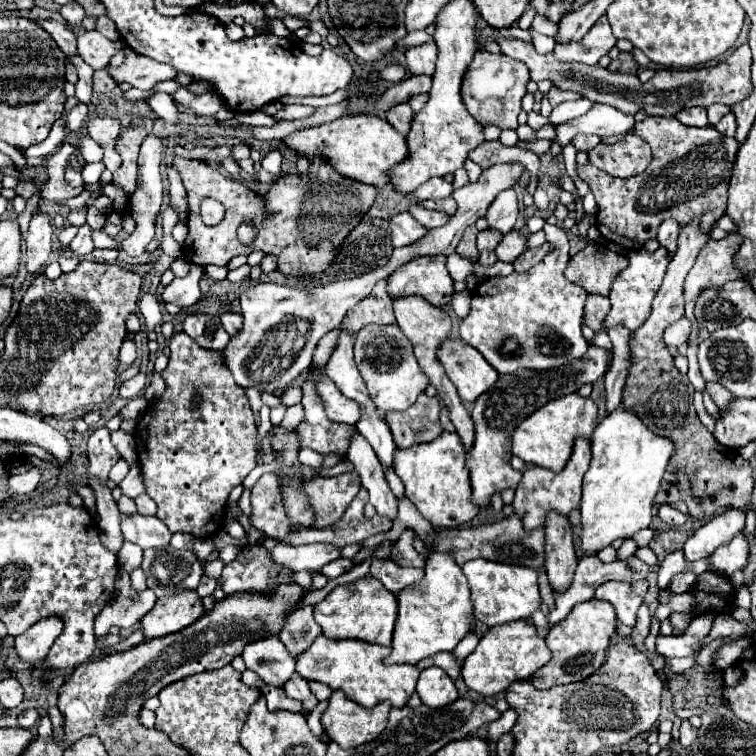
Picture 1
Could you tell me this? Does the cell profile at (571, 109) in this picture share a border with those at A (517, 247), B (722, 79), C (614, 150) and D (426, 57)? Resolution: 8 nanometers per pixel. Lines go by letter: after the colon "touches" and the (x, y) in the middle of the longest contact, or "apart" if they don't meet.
A: apart
B: touches (588, 99)
C: apart
D: apart

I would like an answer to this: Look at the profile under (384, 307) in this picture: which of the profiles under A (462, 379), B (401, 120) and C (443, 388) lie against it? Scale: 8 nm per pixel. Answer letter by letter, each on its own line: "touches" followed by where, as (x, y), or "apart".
A: apart
B: apart
C: touches (393, 311)

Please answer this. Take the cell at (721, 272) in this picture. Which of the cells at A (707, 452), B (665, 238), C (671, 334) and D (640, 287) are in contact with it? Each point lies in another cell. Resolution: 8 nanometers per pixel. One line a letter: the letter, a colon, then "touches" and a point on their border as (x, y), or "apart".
A: touches (688, 272)
B: apart
C: touches (691, 326)
D: apart

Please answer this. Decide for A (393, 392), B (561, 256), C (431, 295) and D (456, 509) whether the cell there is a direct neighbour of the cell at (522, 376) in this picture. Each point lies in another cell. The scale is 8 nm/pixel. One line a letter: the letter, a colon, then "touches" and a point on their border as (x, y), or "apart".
A: apart
B: touches (547, 369)
C: apart
D: touches (470, 483)

